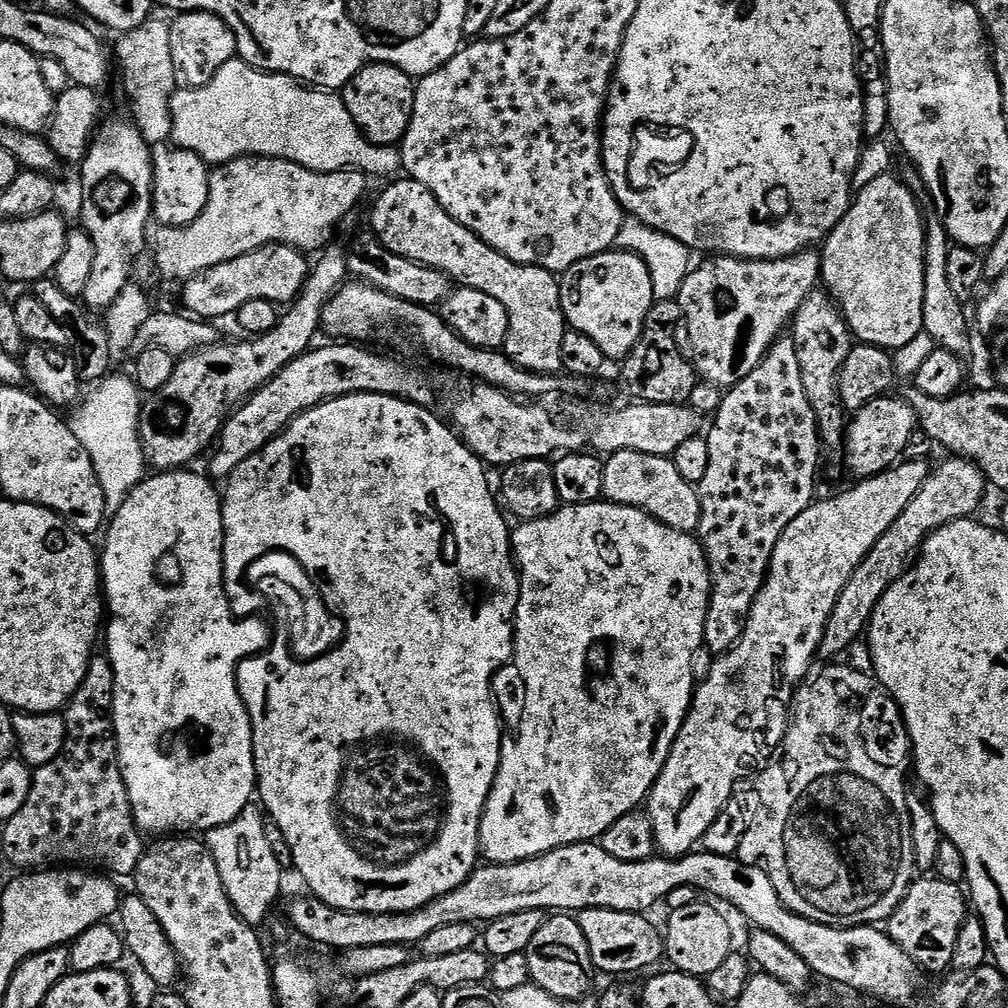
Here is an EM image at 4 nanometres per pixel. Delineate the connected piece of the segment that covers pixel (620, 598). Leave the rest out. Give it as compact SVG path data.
M570 504L537 520L517 523L510 532L510 552L520 573L514 655L519 659L524 680L528 680L528 720L524 720L523 735L501 739L500 765L480 819L480 851L490 864L513 864L562 846L599 841L604 832L618 822L618 818L637 811L647 801L648 793L692 708L694 685L697 683L692 669L694 654L704 647L706 610L712 593L708 559L693 533L674 530L642 510L621 504Z

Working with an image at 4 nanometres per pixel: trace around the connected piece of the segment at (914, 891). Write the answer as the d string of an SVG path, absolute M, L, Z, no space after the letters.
M922 876L913 881L899 906L892 912L886 922L886 931L892 940L898 942L912 961L927 973L945 973L951 965L954 942L961 923L968 915L968 900L963 887L958 884L944 882L935 876Z

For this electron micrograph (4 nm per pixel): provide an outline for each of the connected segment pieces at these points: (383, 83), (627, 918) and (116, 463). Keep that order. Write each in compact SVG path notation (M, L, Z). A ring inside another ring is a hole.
M367 64L343 88L342 95L346 110L350 110L350 118L354 118L360 133L372 144L396 146L404 139L414 114L416 84L402 69L392 64Z
M587 908L578 913L582 934L586 934L586 946L590 946L592 967L597 973L613 972L620 976L623 972L640 972L651 964L656 964L665 955L664 938L661 929L648 921L647 915L639 912Z
M109 375L99 381L97 388L100 388L97 392L92 392L89 396L87 393L71 413L70 427L94 462L94 470L106 498L108 516L114 517L118 510L122 510L122 504L126 502L128 495L146 476L144 444L140 440L142 393L131 375Z

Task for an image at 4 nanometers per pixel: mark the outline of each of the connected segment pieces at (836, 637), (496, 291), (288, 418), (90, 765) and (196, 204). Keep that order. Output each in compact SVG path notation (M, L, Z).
M944 458L940 465L933 467L929 471L926 482L922 482L922 486L918 490L918 494L914 494L914 498L910 498L910 506L906 506L906 510L902 510L902 514L898 514L898 519L894 521L894 526L890 526L890 530L886 530L886 534L882 534L882 538L878 538L878 542L874 542L874 546L870 550L870 554L860 563L858 570L854 570L854 574L846 586L842 590L842 594L838 594L838 602L834 602L834 610L830 614L830 618L826 622L826 630L820 639L819 655L836 656L832 658L840 658L844 651L855 642L856 639L865 635L868 619L874 614L874 606L878 606L878 602L882 598L882 594L886 594L886 590L891 584L896 582L902 574L908 571L913 563L914 557L919 553L921 544L934 530L938 530L942 526L946 526L955 520L966 520L973 515L972 512L984 500L984 488L986 489L986 481L984 472L971 460L963 458Z
M396 178L392 184L376 200L372 208L371 235L386 246L394 254L412 260L415 264L423 264L426 268L436 268L448 275L449 281L455 282L462 288L482 290L482 294L490 294L490 298L498 298L502 306L506 306L506 314L510 318L510 328L506 334L506 342L502 349L504 355L511 358L518 366L531 372L540 372L543 376L559 373L562 369L562 338L566 331L564 311L560 305L560 281L553 273L544 268L536 268L532 264L519 264L494 250L478 234L466 230L422 186L422 182L411 178Z
M356 342L328 343L332 344L324 344L321 348L313 347L294 358L294 362L287 364L273 380L262 385L229 415L211 453L211 475L217 481L227 481L236 467L246 462L246 458L250 458L255 452L261 452L303 412L317 408L325 400L337 400L340 396L354 394L382 394L426 409L433 407L432 388L418 369L390 356L383 356L380 352L371 352L368 349L371 347L361 346Z
M93 655L90 666L86 670L86 678L82 682L82 686L78 686L76 693L72 695L72 700L68 703L66 711L63 713L66 722L66 742L64 743L64 753L56 758L54 762L50 762L46 766L35 769L32 773L32 789L30 790L30 798L26 798L26 806L22 806L22 810L18 810L18 814L14 814L14 818L10 818L3 825L4 828L4 856L13 864L14 867L20 868L16 870L48 870L53 866L91 866L93 869L99 870L104 874L111 874L113 877L120 876L131 877L135 873L138 862L144 854L146 847L145 841L142 842L142 833L136 827L136 820L132 817L132 807L130 806L130 798L128 791L124 785L124 779L120 773L120 755L116 749L116 731L112 725L112 695L114 694L114 670L112 663L109 662L107 655Z
M169 143L153 145L153 215L163 227L184 227L196 221L209 200L210 168L200 156Z

